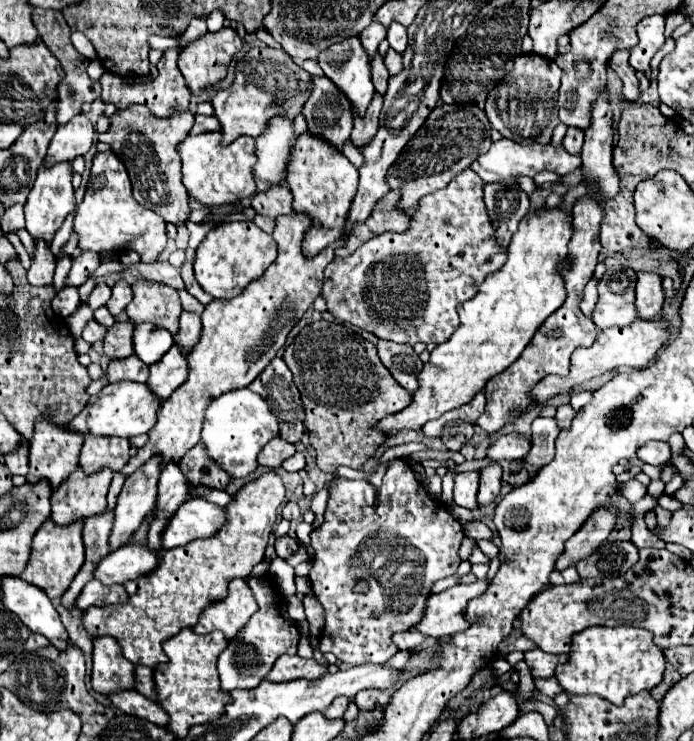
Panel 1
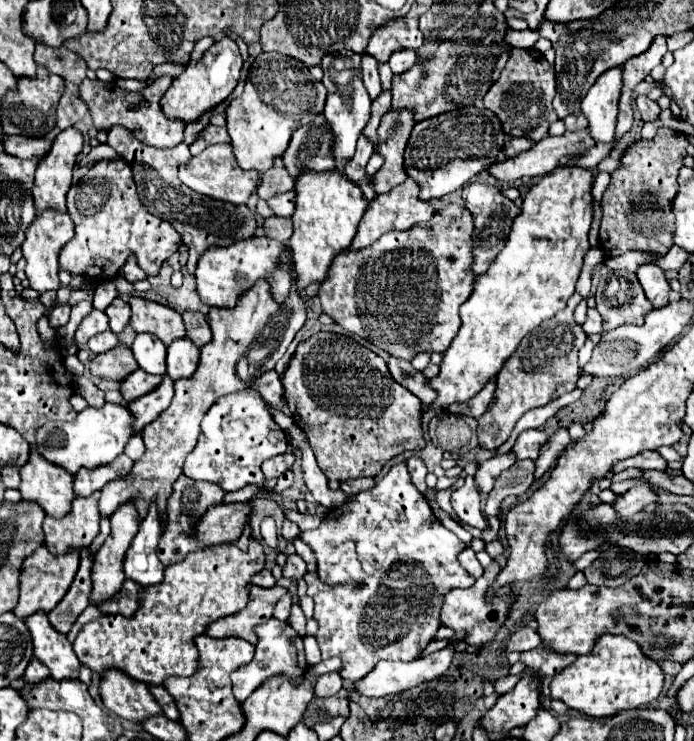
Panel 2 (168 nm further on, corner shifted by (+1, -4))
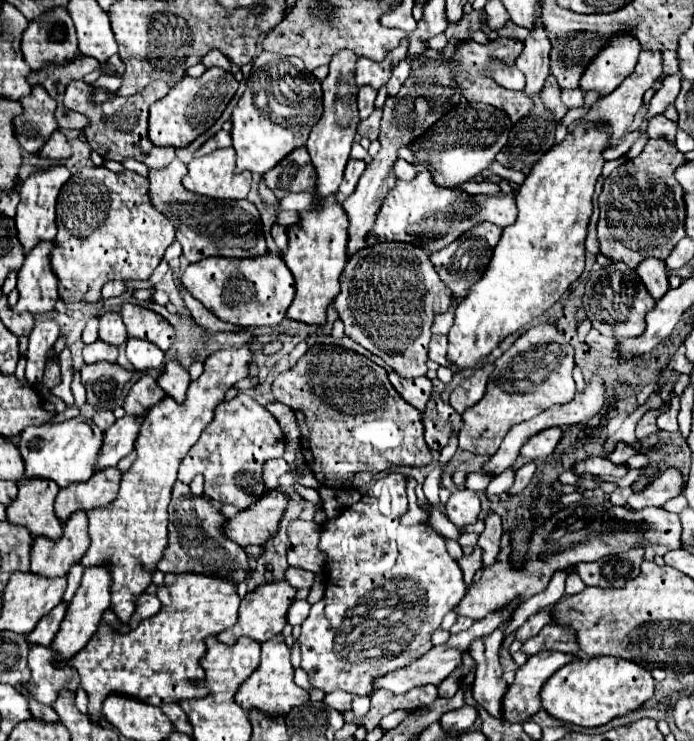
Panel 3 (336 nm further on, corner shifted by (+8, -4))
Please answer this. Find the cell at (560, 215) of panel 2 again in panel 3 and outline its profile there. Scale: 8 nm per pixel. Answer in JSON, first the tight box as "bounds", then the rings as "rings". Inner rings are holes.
{"bounds":[447,124,609,372],"rings":[[[585,124],[585,126],[579,126],[577,130],[573,130],[573,134],[567,134],[567,138],[559,144],[559,146],[553,146],[549,152],[545,152],[541,156],[541,160],[537,162],[537,166],[533,168],[533,172],[525,178],[525,182],[519,186],[519,192],[515,196],[515,204],[517,204],[517,220],[503,228],[503,234],[501,234],[501,240],[499,244],[495,246],[495,252],[493,252],[493,258],[489,262],[489,266],[485,268],[485,274],[481,276],[479,282],[475,282],[469,290],[469,294],[465,298],[461,298],[461,302],[457,304],[457,310],[455,310],[455,322],[449,330],[449,350],[447,350],[447,356],[449,356],[449,362],[459,370],[459,372],[465,372],[465,370],[475,370],[477,366],[481,366],[485,362],[485,358],[509,336],[509,334],[515,334],[519,332],[519,328],[531,324],[535,318],[539,318],[541,314],[545,314],[571,286],[571,282],[575,282],[583,268],[585,268],[585,236],[587,236],[587,224],[589,224],[589,218],[591,218],[591,196],[593,196],[593,190],[595,190],[595,182],[597,178],[601,176],[601,168],[603,168],[603,158],[601,158],[601,152],[607,148],[607,140],[609,140],[609,128],[607,126],[591,126],[591,124]]]}

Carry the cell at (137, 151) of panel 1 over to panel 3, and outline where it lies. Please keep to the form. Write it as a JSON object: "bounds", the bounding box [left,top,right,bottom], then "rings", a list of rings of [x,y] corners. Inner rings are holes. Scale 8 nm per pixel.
{"bounds":[149,158,265,258],"rings":[[[175,158],[165,170],[149,170],[149,198],[153,206],[167,218],[175,220],[177,240],[183,246],[185,258],[247,258],[265,254],[265,238],[261,232],[261,220],[257,208],[247,200],[213,200],[193,194],[183,188],[181,178],[187,174],[187,166]]]}

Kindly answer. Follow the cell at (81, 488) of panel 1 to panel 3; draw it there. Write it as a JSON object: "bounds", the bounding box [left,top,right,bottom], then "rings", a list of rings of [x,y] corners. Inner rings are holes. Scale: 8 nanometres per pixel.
{"bounds":[31,512,89,578],"rings":[[[85,512],[73,514],[69,522],[63,526],[63,534],[59,540],[49,540],[45,536],[37,536],[31,552],[31,572],[55,578],[69,572],[73,562],[79,562],[89,548],[87,534],[87,516]]]}

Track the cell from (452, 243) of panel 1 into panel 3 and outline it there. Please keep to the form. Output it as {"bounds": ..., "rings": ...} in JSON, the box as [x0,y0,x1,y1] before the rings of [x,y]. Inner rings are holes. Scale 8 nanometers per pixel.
{"bounds":[333,242,451,378],"rings":[[[379,242],[377,246],[367,246],[367,250],[359,250],[349,258],[343,274],[341,274],[341,292],[333,300],[333,308],[339,314],[339,320],[345,324],[345,334],[377,354],[385,360],[385,364],[405,378],[423,376],[427,372],[427,346],[431,340],[431,326],[437,314],[445,314],[451,304],[451,294],[441,278],[437,278],[437,270],[433,262],[429,262],[429,252],[423,246],[407,244],[407,242]]]}

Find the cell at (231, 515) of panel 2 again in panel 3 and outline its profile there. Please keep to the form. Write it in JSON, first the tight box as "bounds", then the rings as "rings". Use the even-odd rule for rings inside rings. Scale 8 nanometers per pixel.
{"bounds":[223,488,285,548],"rings":[[[277,488],[273,492],[265,492],[253,506],[237,512],[237,516],[223,522],[223,534],[237,542],[241,548],[249,544],[261,546],[267,538],[277,534],[277,524],[283,516],[285,496]]]}

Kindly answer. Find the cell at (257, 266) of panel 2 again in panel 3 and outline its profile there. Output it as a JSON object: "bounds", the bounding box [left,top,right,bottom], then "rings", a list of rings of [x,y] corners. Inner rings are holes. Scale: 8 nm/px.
{"bounds":[181,252,295,326],"rings":[[[277,252],[261,258],[205,258],[189,264],[181,282],[209,312],[235,326],[277,326],[295,294],[293,274]]]}

